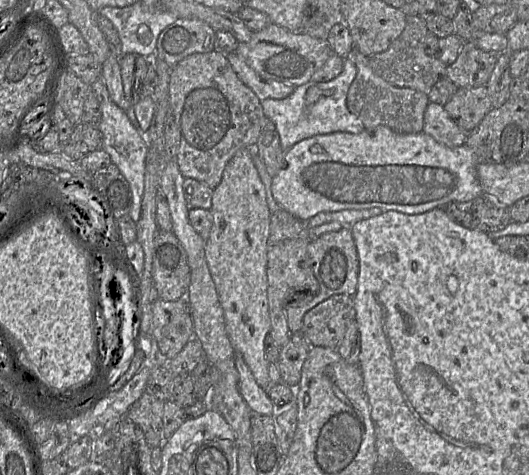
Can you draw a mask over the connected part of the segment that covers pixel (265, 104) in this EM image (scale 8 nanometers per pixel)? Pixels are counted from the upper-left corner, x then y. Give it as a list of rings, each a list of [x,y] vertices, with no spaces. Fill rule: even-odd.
[[[344,58],[343,70],[334,79],[328,82],[308,82],[296,86],[294,91],[285,98],[266,98],[260,100],[266,118],[271,120],[279,134],[280,145],[286,152],[294,144],[303,139],[319,134],[329,134],[334,132],[360,133],[365,127],[361,120],[352,114],[347,108],[348,89],[356,77],[356,66],[351,58]],[[309,88],[318,88],[321,91],[319,99],[307,105],[305,95]]]

